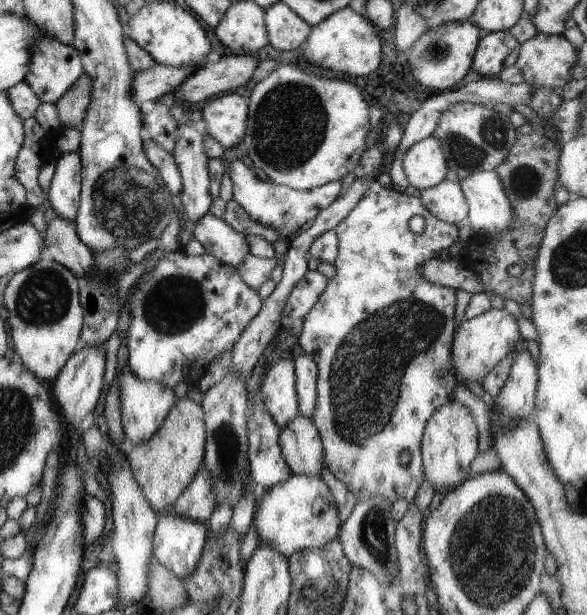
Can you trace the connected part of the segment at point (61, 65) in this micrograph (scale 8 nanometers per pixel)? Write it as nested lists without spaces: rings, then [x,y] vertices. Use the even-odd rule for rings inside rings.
[[[41,37],[31,46],[31,58],[29,58],[29,70],[23,78],[28,86],[31,86],[33,94],[41,103],[55,103],[65,90],[69,90],[79,76],[83,74],[83,66],[79,54],[67,44],[60,44],[50,37]]]

